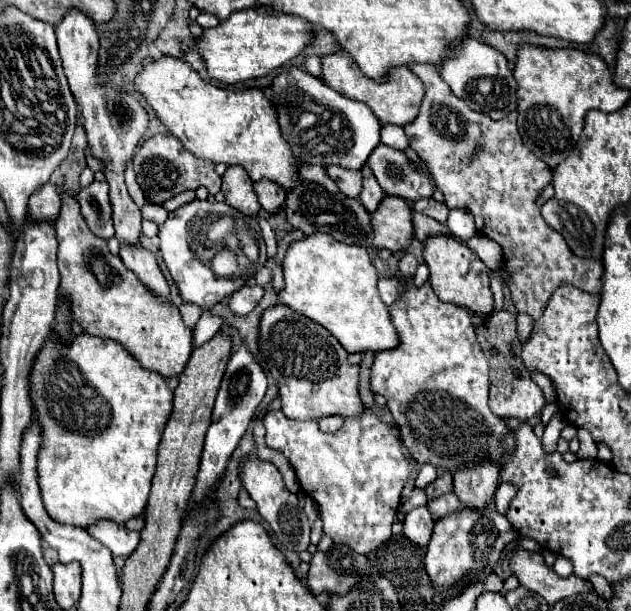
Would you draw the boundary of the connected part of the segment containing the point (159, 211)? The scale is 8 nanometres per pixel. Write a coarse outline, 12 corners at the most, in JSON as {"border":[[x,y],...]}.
{"border":[[145,203],[141,207],[143,219],[155,221],[157,225],[167,219],[169,211]]}

